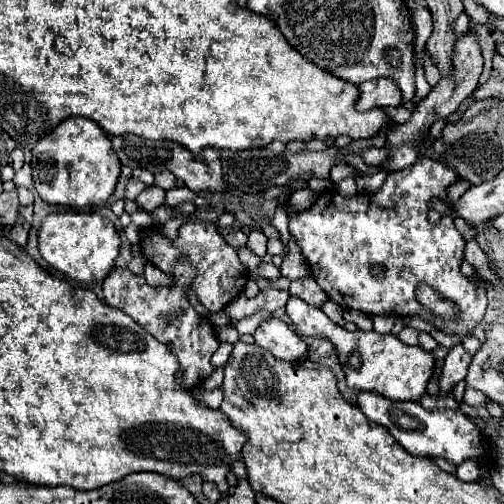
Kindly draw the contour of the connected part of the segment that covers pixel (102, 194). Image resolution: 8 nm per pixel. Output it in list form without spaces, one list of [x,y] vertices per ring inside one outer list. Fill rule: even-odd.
[[[70,117],[32,149],[32,175],[38,195],[48,203],[60,203],[74,209],[106,201],[120,177],[120,159],[112,149],[108,133],[86,117]]]

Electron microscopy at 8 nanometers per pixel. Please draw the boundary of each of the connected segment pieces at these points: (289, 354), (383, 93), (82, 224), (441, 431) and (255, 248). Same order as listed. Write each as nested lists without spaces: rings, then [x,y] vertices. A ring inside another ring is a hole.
[[[268,319],[260,325],[260,329],[254,333],[256,343],[270,351],[274,357],[288,361],[288,363],[302,363],[310,359],[306,341],[296,335],[292,327],[288,327],[280,319]]]
[[[384,77],[360,85],[360,99],[356,107],[360,111],[370,111],[374,107],[400,107],[400,103],[402,103],[402,91],[392,79]]]
[[[64,211],[48,215],[38,227],[40,255],[66,277],[80,283],[102,283],[120,253],[120,237],[112,223],[96,213]]]
[[[360,391],[358,407],[362,409],[364,415],[368,415],[370,421],[386,427],[390,435],[412,455],[444,457],[454,465],[458,465],[466,459],[486,459],[490,454],[489,441],[462,411],[454,409],[428,411],[416,401],[392,401],[382,395],[374,395],[374,391]]]
[[[250,231],[246,245],[254,255],[258,255],[258,257],[266,255],[266,237],[260,231]]]

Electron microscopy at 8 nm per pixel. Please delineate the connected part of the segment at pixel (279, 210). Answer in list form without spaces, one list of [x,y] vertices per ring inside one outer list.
[[[278,202],[274,218],[272,220],[272,225],[278,230],[280,234],[280,239],[285,245],[285,254],[288,254],[288,241],[290,239],[290,232],[288,229],[288,217],[284,209],[284,204]]]

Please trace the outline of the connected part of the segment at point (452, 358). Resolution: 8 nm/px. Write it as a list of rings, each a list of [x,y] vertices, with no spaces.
[[[456,345],[450,349],[448,357],[444,359],[444,367],[442,367],[442,375],[438,381],[438,389],[442,389],[438,393],[438,397],[446,397],[452,393],[452,387],[462,381],[466,377],[468,365],[470,365],[472,355],[468,351],[464,351],[462,345]]]

